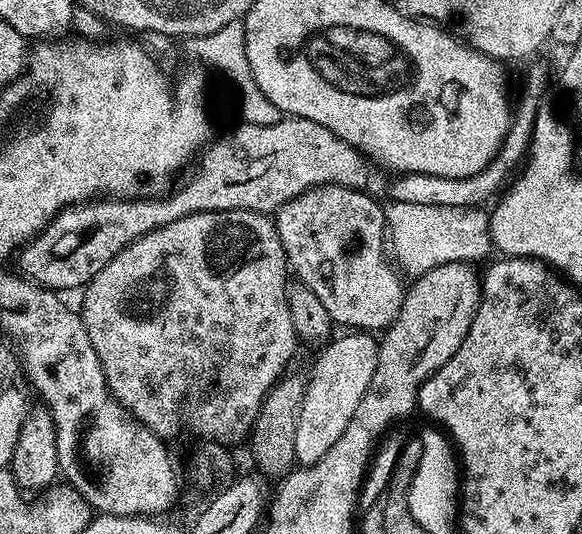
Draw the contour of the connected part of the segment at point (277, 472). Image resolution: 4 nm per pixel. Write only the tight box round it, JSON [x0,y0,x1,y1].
[250,367,308,478]

